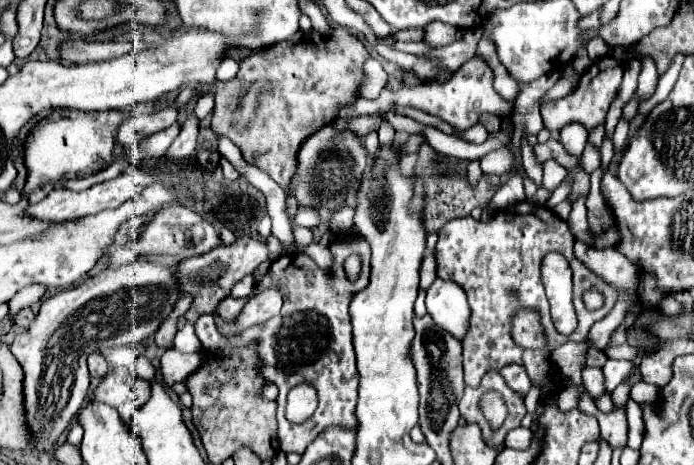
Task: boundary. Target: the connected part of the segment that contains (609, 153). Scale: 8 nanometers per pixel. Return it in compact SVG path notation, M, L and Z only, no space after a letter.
M604 139L603 143L600 148L601 153L601 169L604 170L604 172L607 171L611 159L614 155L614 146L612 139Z

